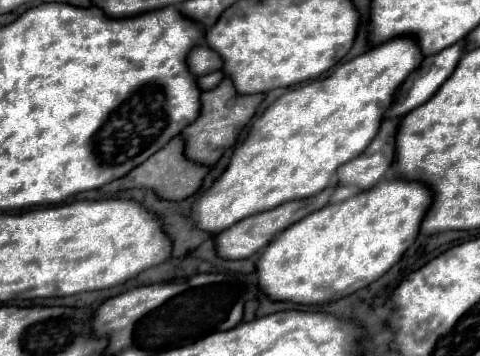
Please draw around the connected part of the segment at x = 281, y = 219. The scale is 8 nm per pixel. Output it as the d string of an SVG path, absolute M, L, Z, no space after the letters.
M329 186L325 188L323 192L311 196L311 198L305 198L305 200L289 200L289 202L283 202L279 204L277 208L271 208L271 210L265 210L265 212L259 212L259 214L253 214L245 220L241 220L239 224L233 224L231 228L223 230L221 234L215 236L215 242L217 242L217 254L221 258L227 258L227 260L241 260L241 258L251 258L255 252L259 252L261 248L265 248L269 244L269 240L283 232L285 228L289 228L291 224L299 222L301 218L309 216L311 212L315 210L321 210L323 206L327 206L331 194L337 190L337 186Z

